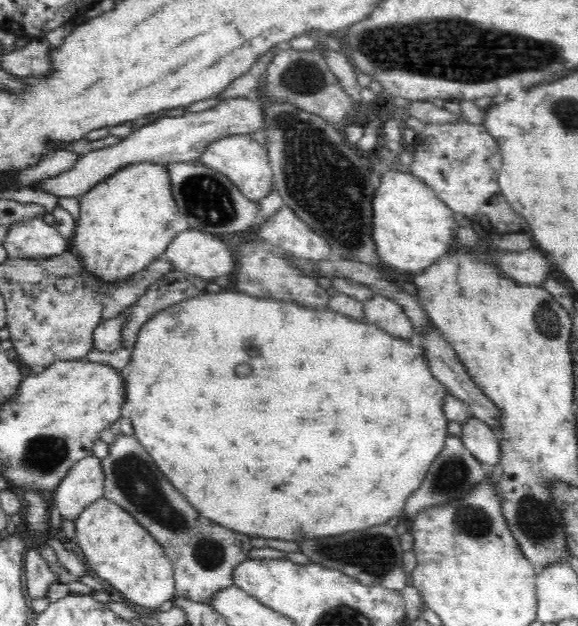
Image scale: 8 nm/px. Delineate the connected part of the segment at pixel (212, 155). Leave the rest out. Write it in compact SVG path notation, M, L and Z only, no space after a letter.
M249 134L227 135L214 140L213 143L209 143L209 147L205 147L197 161L227 176L247 199L256 203L269 195L274 183L265 145L253 140Z

